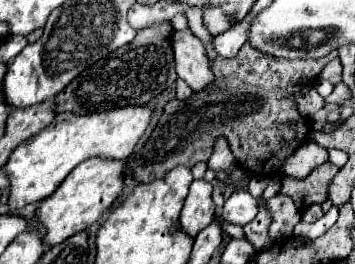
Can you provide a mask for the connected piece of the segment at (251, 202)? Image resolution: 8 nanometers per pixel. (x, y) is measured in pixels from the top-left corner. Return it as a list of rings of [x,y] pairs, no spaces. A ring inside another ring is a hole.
[[[239,190],[239,192],[233,192],[225,204],[223,204],[223,212],[221,216],[233,224],[239,224],[239,226],[245,226],[249,224],[255,216],[257,216],[259,208],[257,208],[257,200],[245,192],[245,190]]]

